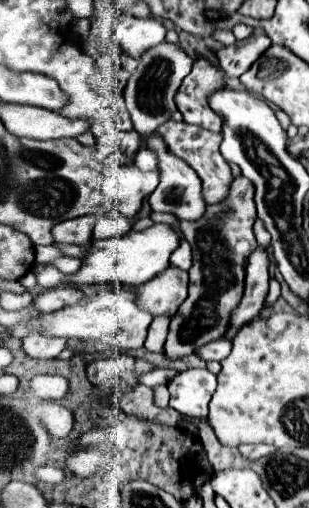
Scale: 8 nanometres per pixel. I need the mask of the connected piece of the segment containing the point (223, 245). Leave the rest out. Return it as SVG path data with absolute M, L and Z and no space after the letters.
M237 176L231 184L231 204L223 208L207 208L207 216L199 224L187 224L181 220L179 230L193 248L193 266L189 268L189 296L179 306L179 312L171 318L169 334L165 340L165 354L175 360L195 352L207 342L223 338L231 326L231 314L243 298L243 276L251 248L255 248L253 222L255 212L255 188L245 176Z

